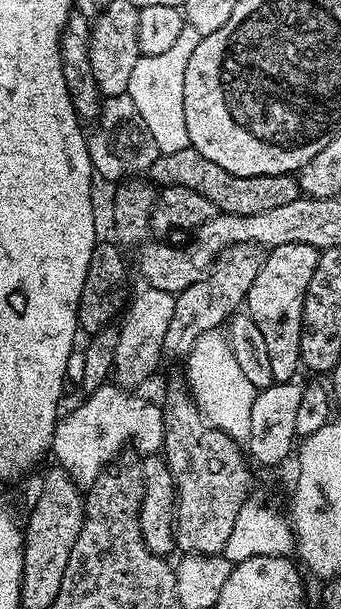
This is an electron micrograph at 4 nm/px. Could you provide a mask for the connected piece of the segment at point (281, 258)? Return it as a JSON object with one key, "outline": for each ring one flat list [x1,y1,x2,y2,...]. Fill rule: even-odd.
{"outline":[[284,243,273,246,267,253,270,254,261,258,258,274,252,279,252,287,248,287,244,309,264,337,272,381,294,381,302,365,300,331,304,295,308,291,308,283,312,281,312,271,316,269,319,250,304,243]]}

